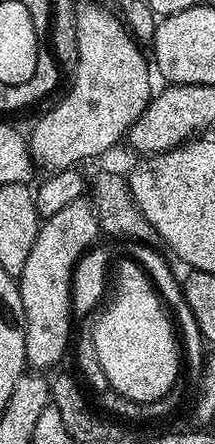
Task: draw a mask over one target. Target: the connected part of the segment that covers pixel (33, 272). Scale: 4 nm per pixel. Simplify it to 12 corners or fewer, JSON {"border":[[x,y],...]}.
{"border":[[80,199],[40,224],[17,279],[25,355],[54,370],[71,337],[71,274],[100,236]]}

